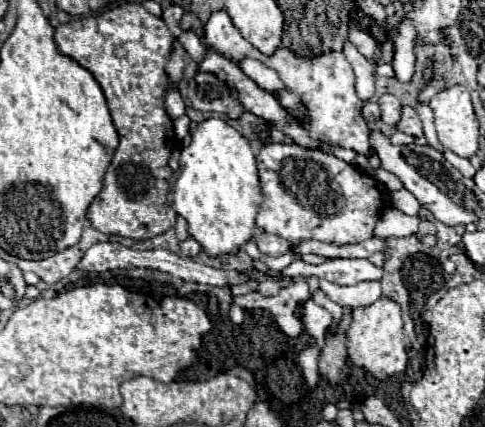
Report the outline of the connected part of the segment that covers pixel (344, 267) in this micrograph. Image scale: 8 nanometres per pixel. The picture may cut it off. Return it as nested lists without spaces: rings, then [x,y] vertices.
[[[332,259],[322,265],[312,265],[310,273],[318,279],[328,279],[338,285],[352,285],[360,281],[380,281],[382,269],[368,259]]]

